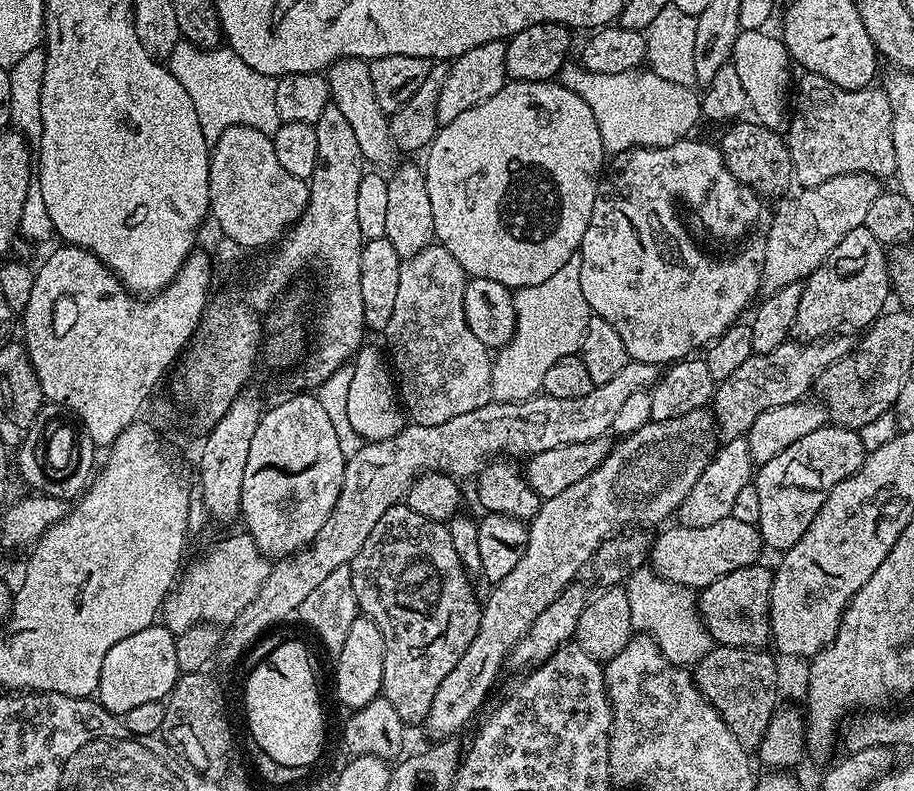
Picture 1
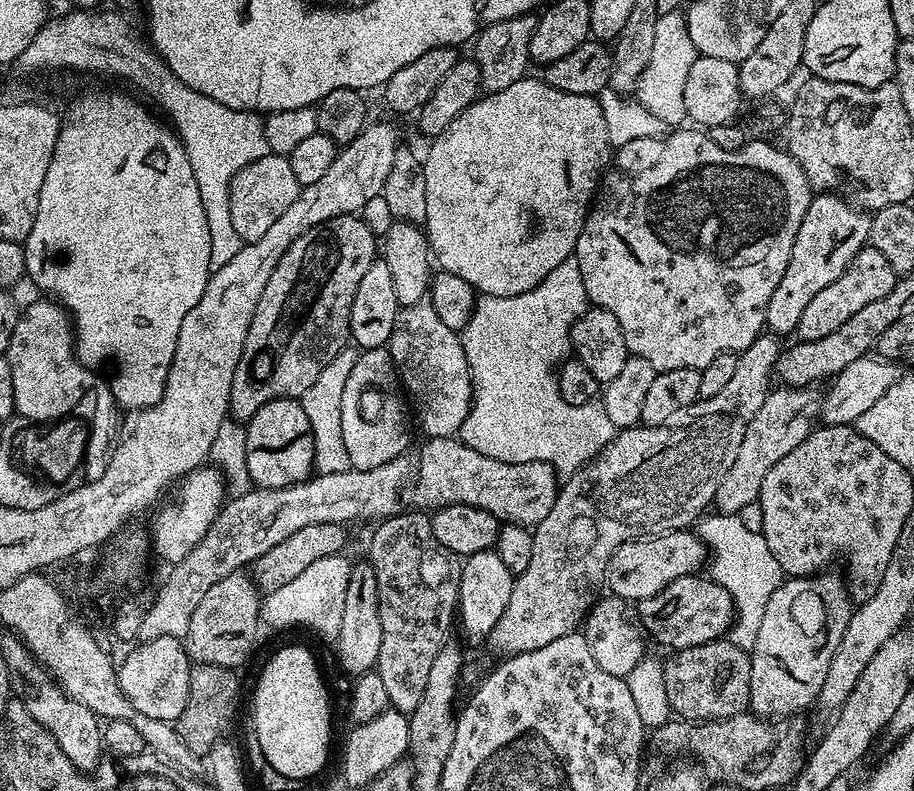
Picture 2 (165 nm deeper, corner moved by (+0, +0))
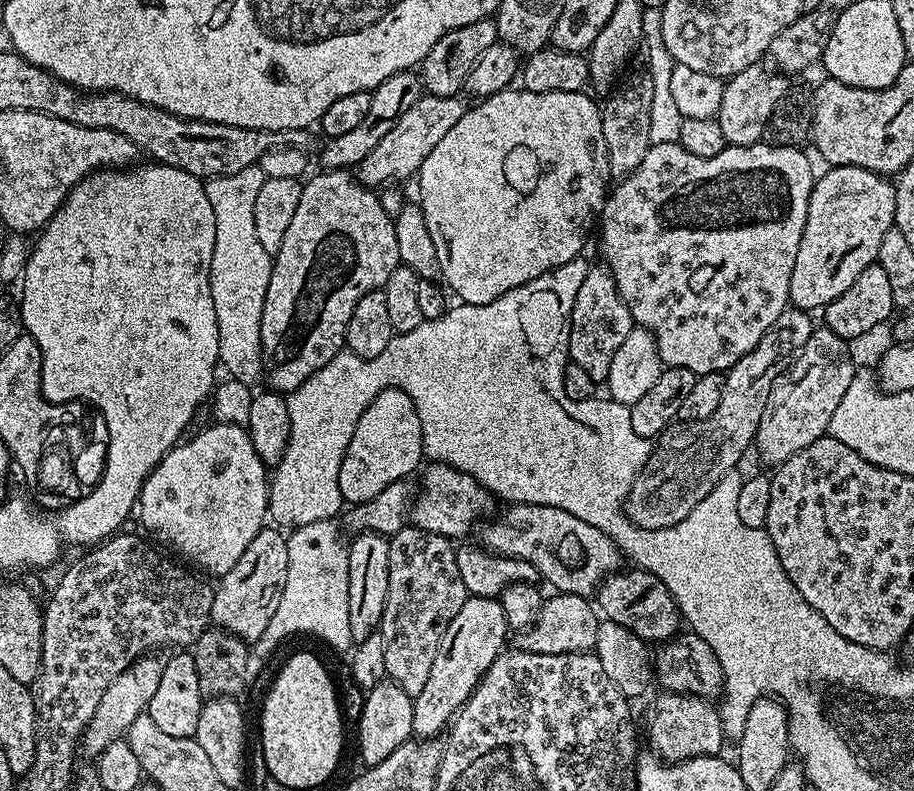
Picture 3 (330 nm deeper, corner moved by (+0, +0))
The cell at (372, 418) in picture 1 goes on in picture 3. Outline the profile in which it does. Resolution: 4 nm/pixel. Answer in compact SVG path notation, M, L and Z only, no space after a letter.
M384 388L381 392L376 393L370 406L366 406L362 418L358 418L356 429L350 438L350 446L346 446L344 451L342 466L338 470L338 486L342 498L349 505L370 502L370 498L374 498L374 494L382 494L382 490L386 490L386 486L390 486L390 482L398 482L411 477L413 475L411 472L416 467L419 469L420 460L424 459L422 426L418 422L418 410L414 406L414 402L401 388Z

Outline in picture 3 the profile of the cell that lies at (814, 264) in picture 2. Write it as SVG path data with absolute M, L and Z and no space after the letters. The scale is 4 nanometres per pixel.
M832 166L815 177L812 193L808 199L808 209L806 210L806 226L802 230L802 242L798 246L798 258L794 258L794 274L790 274L790 294L788 299L791 307L802 308L805 310L823 310L830 302L834 302L834 298L838 298L838 294L846 294L846 290L850 290L850 286L854 286L854 278L858 278L858 274L862 274L862 270L866 270L866 266L877 263L876 255L882 246L882 238L886 238L886 234L894 226L896 218L896 185L887 176L880 176L877 172L871 172L865 168L858 166Z

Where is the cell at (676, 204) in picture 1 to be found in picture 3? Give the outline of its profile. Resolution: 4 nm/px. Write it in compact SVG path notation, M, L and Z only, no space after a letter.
M678 142L675 144L653 144L649 148L648 153L642 162L629 172L627 176L619 181L620 184L609 191L604 207L598 213L598 225L600 224L600 252L604 255L603 263L610 270L610 274L614 278L614 282L618 286L618 294L622 298L622 302L626 302L626 306L632 315L633 325L644 328L652 333L652 337L656 340L658 346L658 354L660 355L661 365L669 368L685 368L690 370L696 376L705 376L711 372L718 372L721 374L727 373L729 368L735 366L740 359L746 354L750 354L750 350L754 350L754 346L758 346L758 342L762 338L762 334L766 334L766 330L770 330L770 326L774 326L774 322L778 322L778 314L782 314L785 308L789 307L790 301L788 295L790 294L790 274L794 274L794 258L798 258L798 246L802 242L802 230L806 226L806 210L808 209L808 199L812 193L812 186L814 183L814 171L812 172L812 164L808 161L808 156L799 147L795 148L778 148L767 142L758 144L751 144L750 146L725 146L718 154L714 154L714 158L698 158L698 154L690 154L690 150L686 150Z

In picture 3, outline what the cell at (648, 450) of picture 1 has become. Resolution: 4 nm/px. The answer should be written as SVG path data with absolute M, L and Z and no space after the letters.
M791 306L785 308L782 314L778 314L778 322L774 322L774 326L770 326L770 330L762 334L758 346L754 346L750 354L746 354L735 366L728 369L724 376L722 402L718 402L714 414L710 414L710 418L705 420L685 423L680 426L684 428L678 429L673 436L665 435L659 441L661 452L659 448L646 470L637 476L628 492L627 500L622 505L632 523L646 530L662 530L682 522L682 518L686 518L686 514L690 514L690 510L694 510L694 506L698 506L698 502L702 502L702 498L706 498L706 494L710 494L714 486L718 486L720 479L737 467L736 463L743 458L744 451L753 447L758 422L762 418L762 410L766 410L766 402L770 398L772 388L789 364L796 359L796 353L802 350L802 346L806 346L810 334L814 331L814 323L812 324L808 316L811 315L805 309Z

